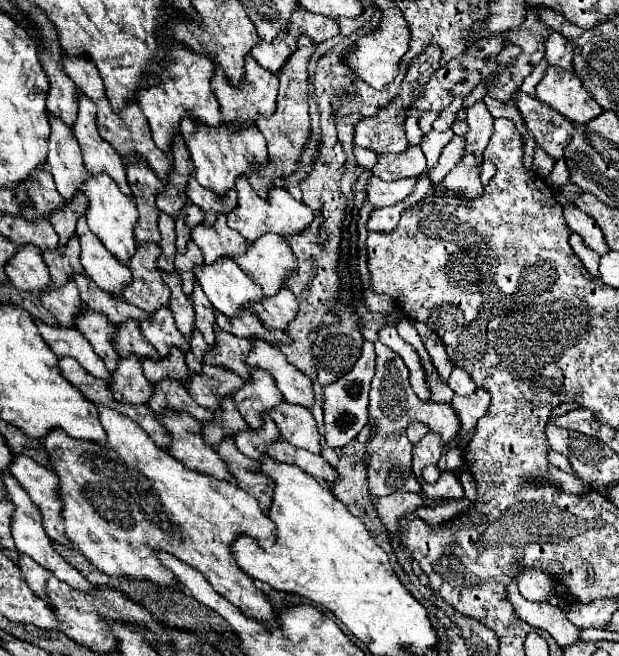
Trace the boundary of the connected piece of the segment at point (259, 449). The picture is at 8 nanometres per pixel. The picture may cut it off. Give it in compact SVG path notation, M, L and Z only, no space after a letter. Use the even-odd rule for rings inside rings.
M264 413L262 421L264 425L260 429L246 429L234 435L236 447L250 459L260 459L264 455L264 447L278 439L278 427L274 425L268 413Z

